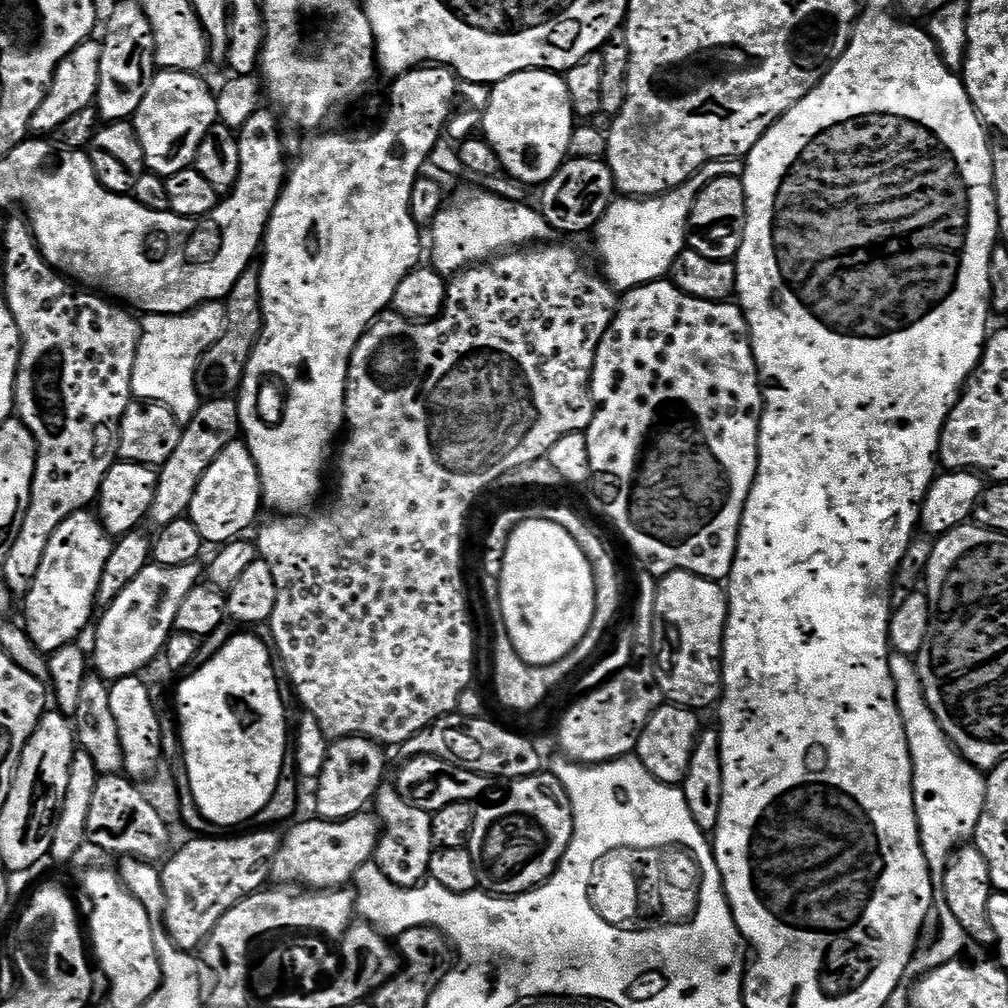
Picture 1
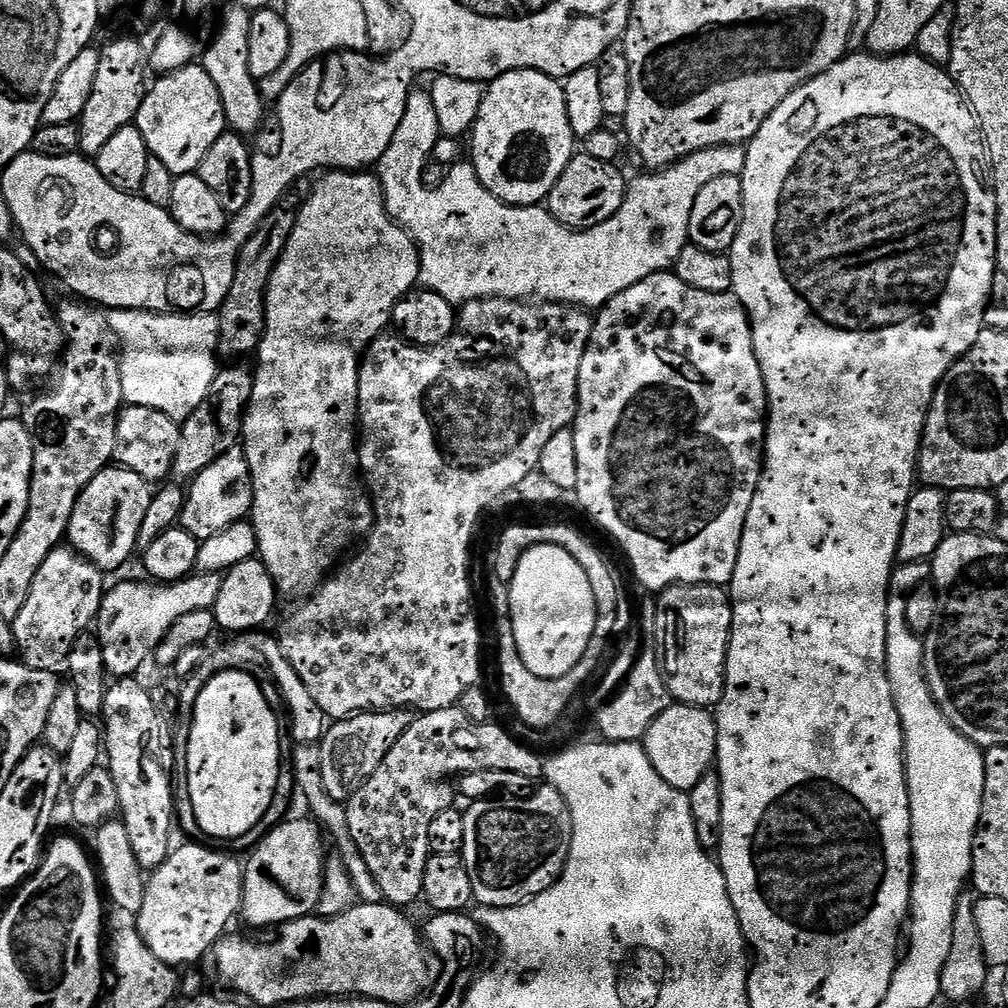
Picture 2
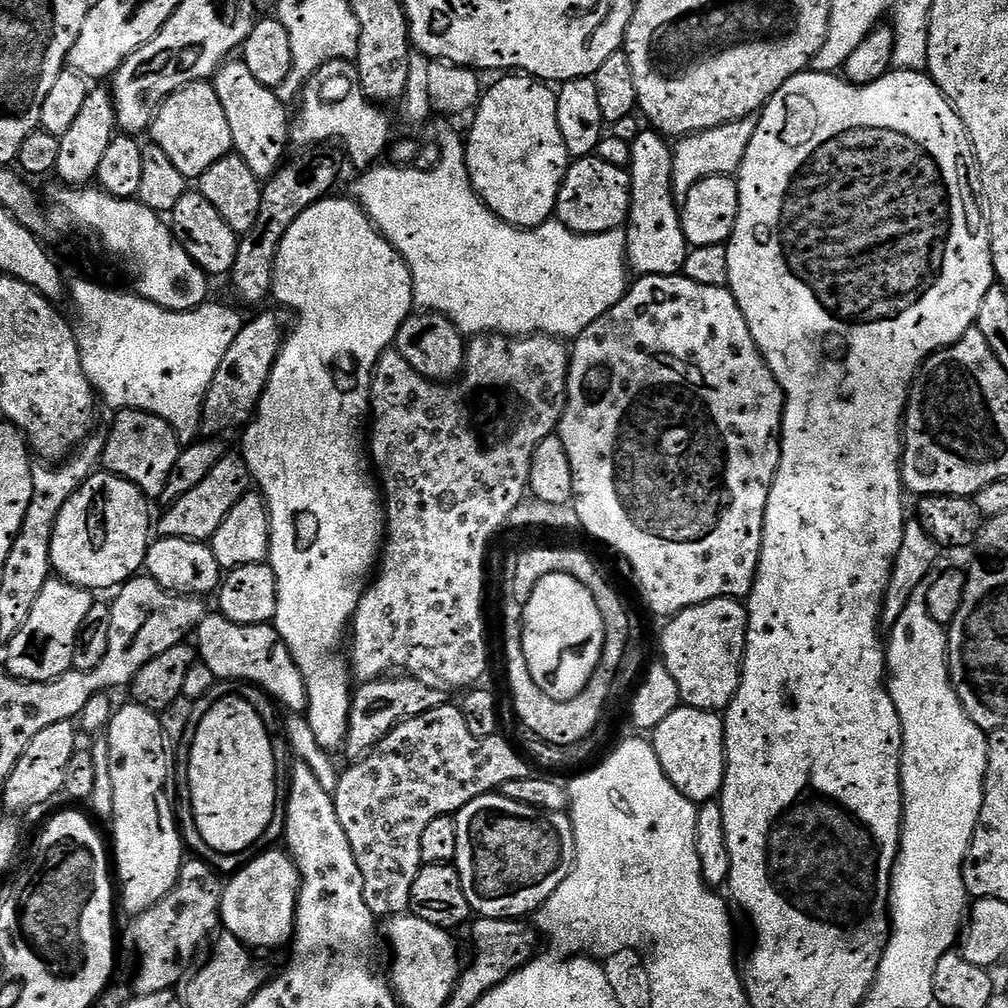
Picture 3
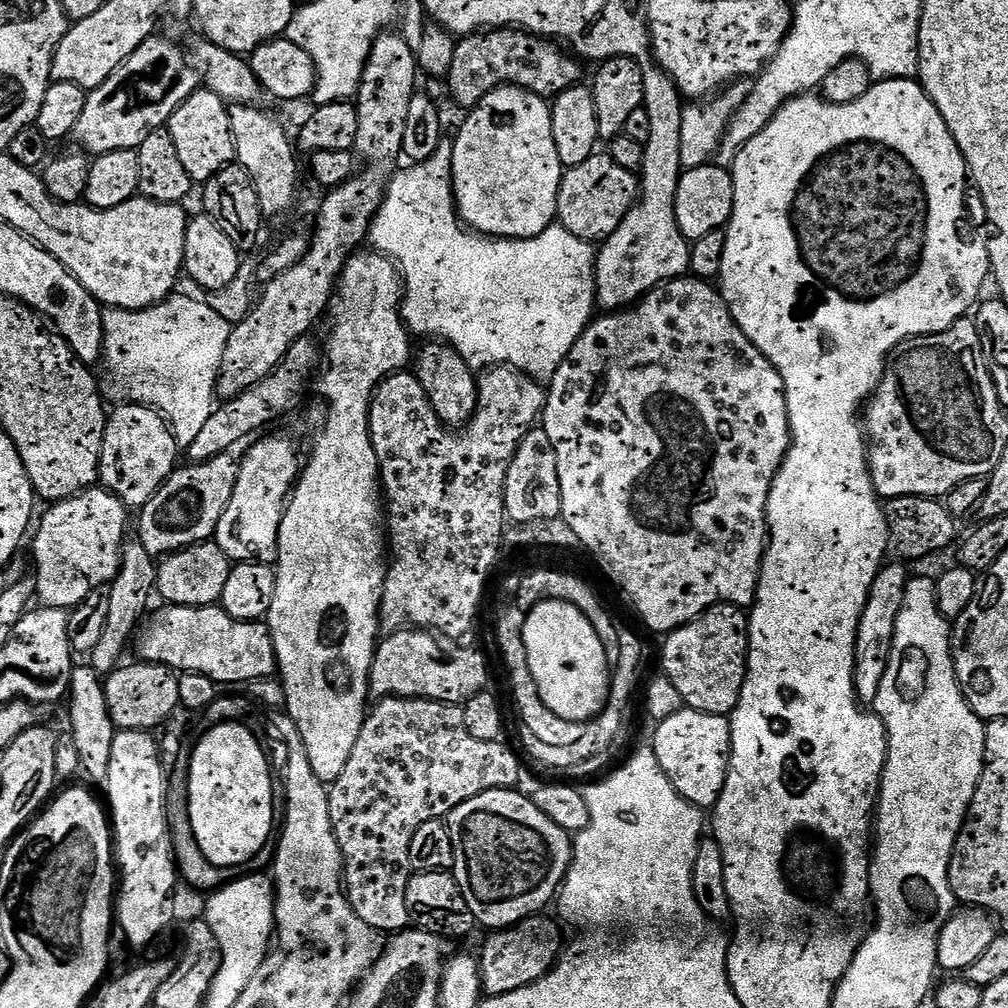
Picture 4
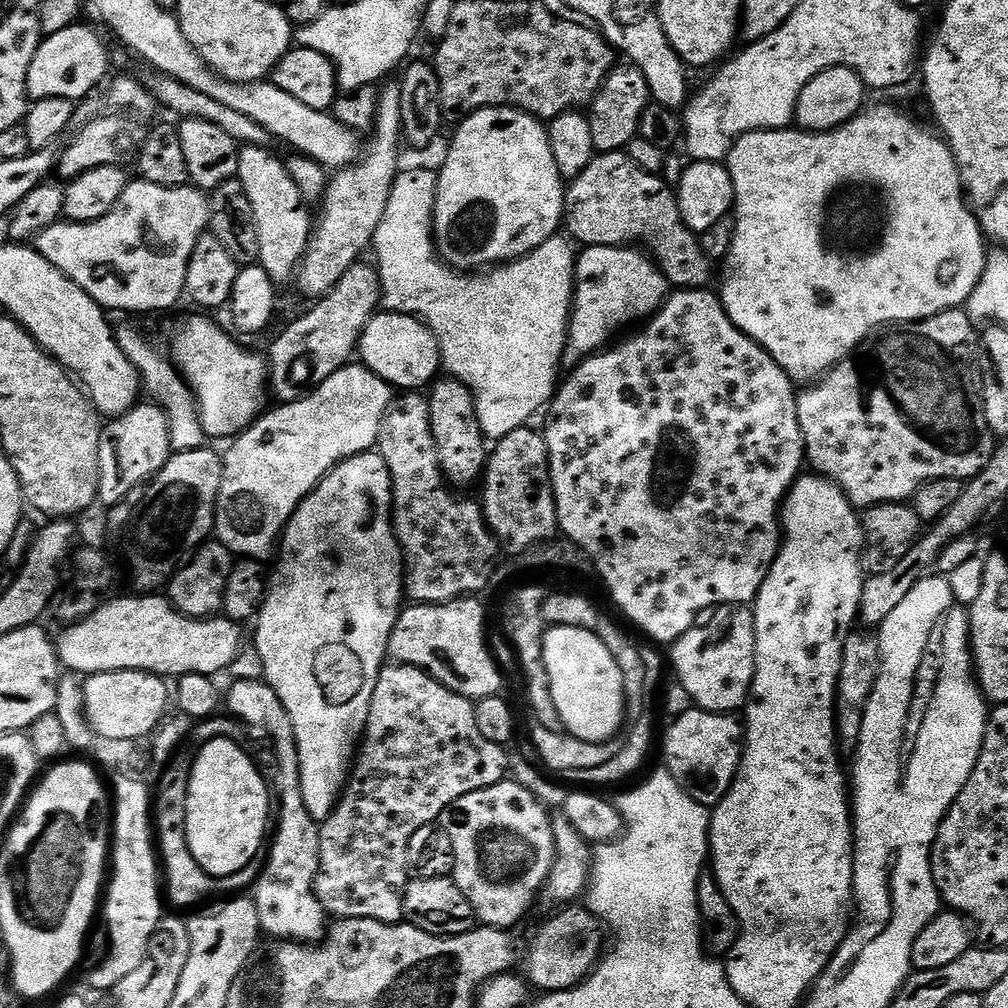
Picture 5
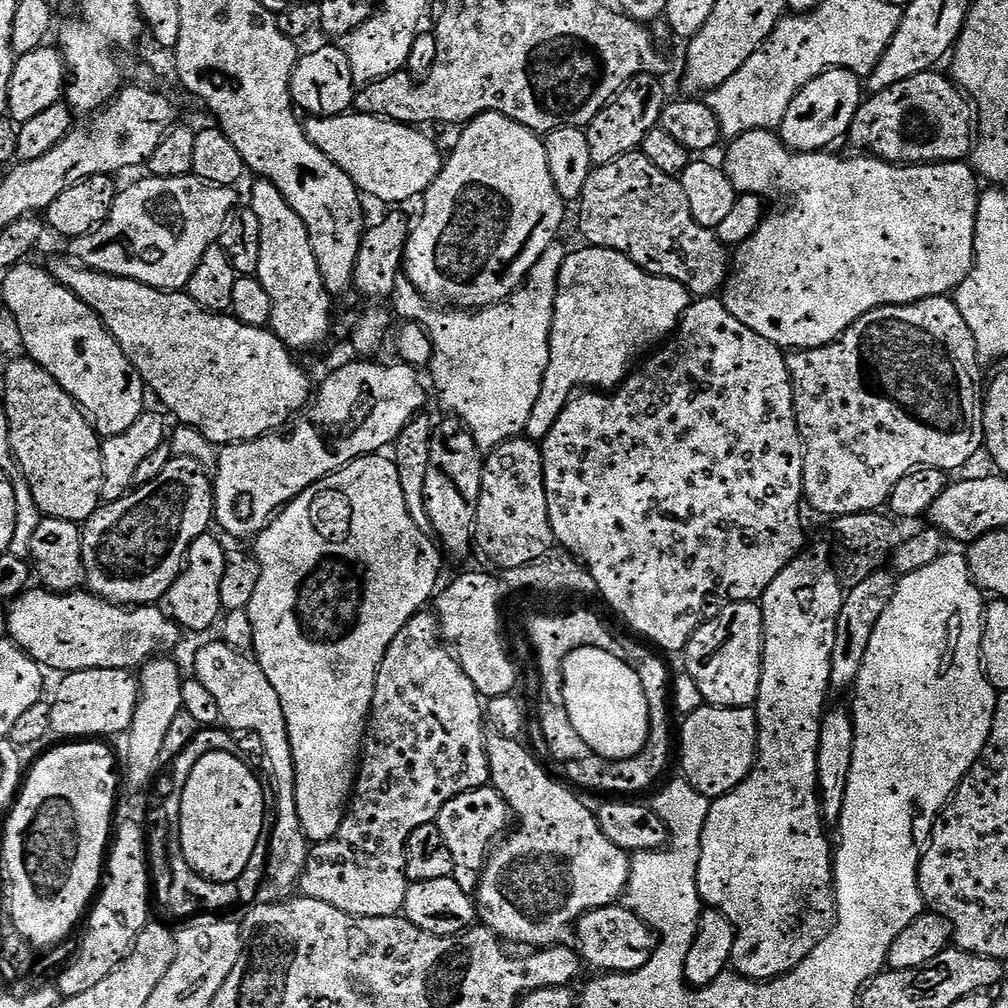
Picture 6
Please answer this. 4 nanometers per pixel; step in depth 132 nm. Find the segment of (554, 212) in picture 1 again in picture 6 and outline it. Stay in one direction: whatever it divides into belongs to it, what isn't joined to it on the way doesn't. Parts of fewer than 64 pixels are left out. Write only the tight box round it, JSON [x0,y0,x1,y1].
[578,150,730,298]

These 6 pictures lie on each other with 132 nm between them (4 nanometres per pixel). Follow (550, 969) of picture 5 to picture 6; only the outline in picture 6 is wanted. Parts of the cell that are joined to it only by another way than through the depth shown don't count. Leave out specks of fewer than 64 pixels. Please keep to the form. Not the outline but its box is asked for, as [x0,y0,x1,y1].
[574,903,658,974]

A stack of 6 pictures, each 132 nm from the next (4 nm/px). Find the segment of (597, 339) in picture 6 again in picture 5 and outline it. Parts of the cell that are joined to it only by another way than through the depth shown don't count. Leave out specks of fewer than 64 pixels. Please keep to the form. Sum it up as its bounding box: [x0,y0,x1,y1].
[563,244,670,366]

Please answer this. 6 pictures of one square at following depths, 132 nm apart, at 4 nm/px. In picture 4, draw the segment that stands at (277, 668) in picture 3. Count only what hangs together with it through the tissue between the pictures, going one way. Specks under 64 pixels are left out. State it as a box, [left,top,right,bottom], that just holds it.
[140,606,277,686]

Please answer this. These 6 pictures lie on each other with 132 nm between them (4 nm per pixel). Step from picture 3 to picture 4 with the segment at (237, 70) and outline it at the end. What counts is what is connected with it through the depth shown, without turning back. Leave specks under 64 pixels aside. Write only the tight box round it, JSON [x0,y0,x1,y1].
[228,104,300,216]

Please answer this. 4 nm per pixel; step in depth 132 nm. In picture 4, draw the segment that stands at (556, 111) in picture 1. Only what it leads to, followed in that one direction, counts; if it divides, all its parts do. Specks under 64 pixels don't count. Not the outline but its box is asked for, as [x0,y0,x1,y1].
[452,86,566,240]

